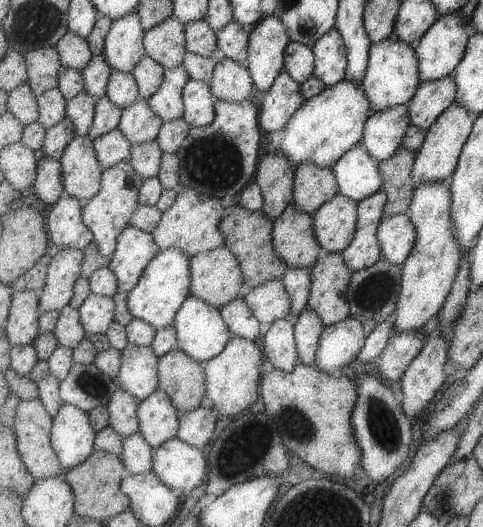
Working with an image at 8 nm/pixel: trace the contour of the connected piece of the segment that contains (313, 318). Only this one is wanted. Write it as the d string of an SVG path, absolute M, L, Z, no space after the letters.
M314 309L303 310L295 320L295 337L301 362L314 365L317 362L317 350L321 341L323 330L327 327L322 317Z

